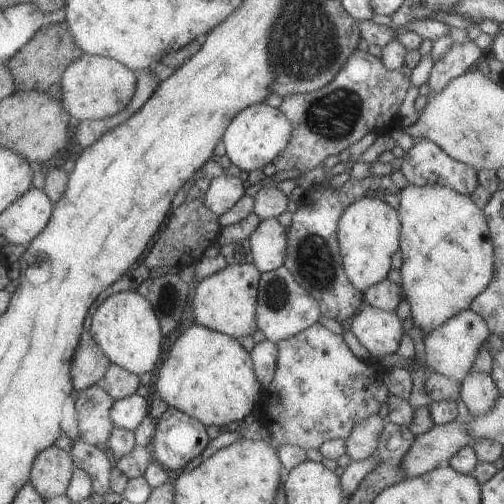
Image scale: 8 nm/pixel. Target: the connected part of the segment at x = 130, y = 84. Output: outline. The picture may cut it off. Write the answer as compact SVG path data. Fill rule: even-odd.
M85 53L66 71L64 85L66 108L73 116L82 121L103 120L124 111L133 102L137 90L137 74L121 61Z

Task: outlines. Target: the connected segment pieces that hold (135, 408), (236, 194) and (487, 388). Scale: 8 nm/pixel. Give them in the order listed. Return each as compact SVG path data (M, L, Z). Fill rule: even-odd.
M134 393L128 398L118 399L112 408L113 423L118 428L135 431L150 416L150 404L146 397Z
M228 172L214 177L206 191L204 204L217 215L228 212L246 192L247 184L240 177L233 177Z
M470 371L460 383L460 397L471 416L492 412L496 400L502 396L490 374Z

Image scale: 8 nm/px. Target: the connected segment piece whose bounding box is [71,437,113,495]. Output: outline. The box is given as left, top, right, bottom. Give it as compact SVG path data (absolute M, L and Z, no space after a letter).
M81 437L73 440L71 452L74 455L78 469L89 472L93 478L93 492L95 494L106 494L112 486L112 464L106 454L96 445L82 440Z

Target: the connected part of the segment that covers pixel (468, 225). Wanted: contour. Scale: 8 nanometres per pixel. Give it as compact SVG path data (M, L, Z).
M407 185L398 195L395 205L402 222L399 236L399 248L403 254L401 286L404 298L411 306L414 326L426 336L435 328L440 328L446 320L469 309L474 298L488 288L494 276L494 244L483 210L469 196L450 187Z

